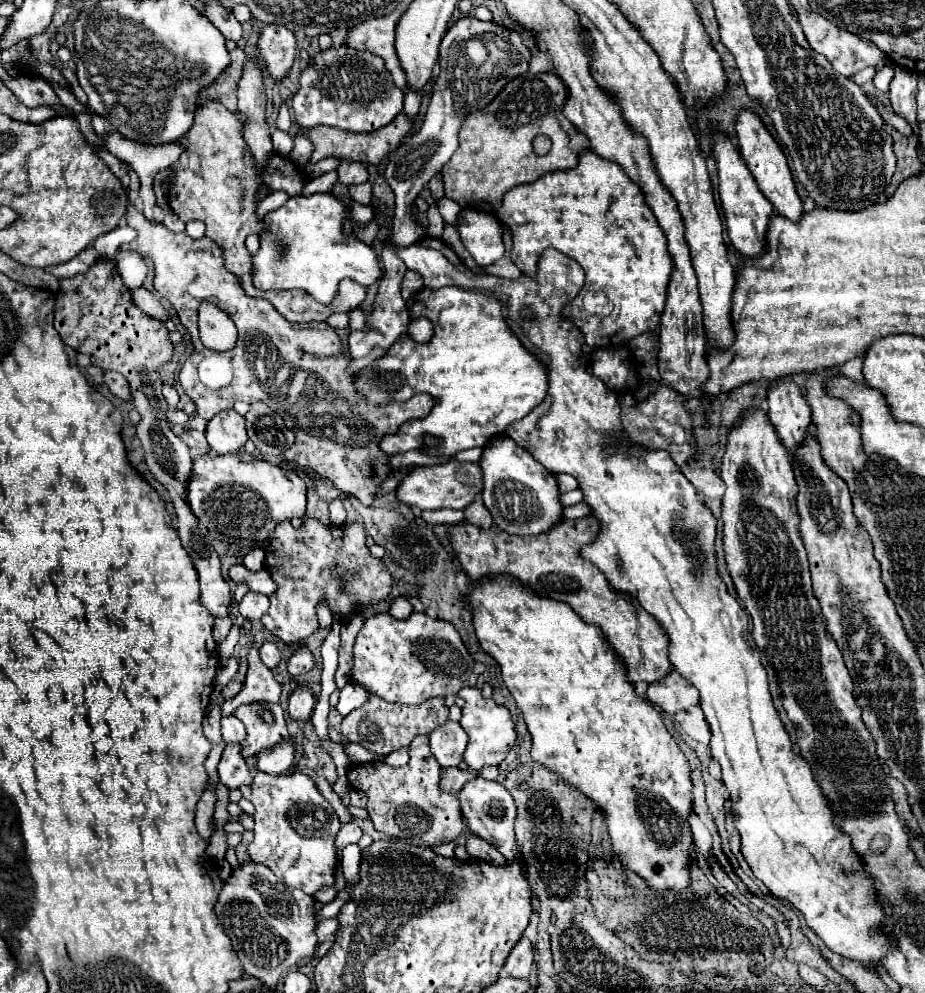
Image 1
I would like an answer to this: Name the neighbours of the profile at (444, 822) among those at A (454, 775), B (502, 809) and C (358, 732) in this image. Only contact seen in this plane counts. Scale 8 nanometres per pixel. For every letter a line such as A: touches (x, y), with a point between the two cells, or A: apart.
A: touches (442, 788)
B: touches (460, 813)
C: touches (415, 737)

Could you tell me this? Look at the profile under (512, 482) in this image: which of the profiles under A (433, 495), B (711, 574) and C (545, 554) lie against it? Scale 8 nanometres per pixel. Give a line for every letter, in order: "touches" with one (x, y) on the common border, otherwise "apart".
A: touches (481, 476)
B: touches (530, 452)
C: touches (525, 534)

